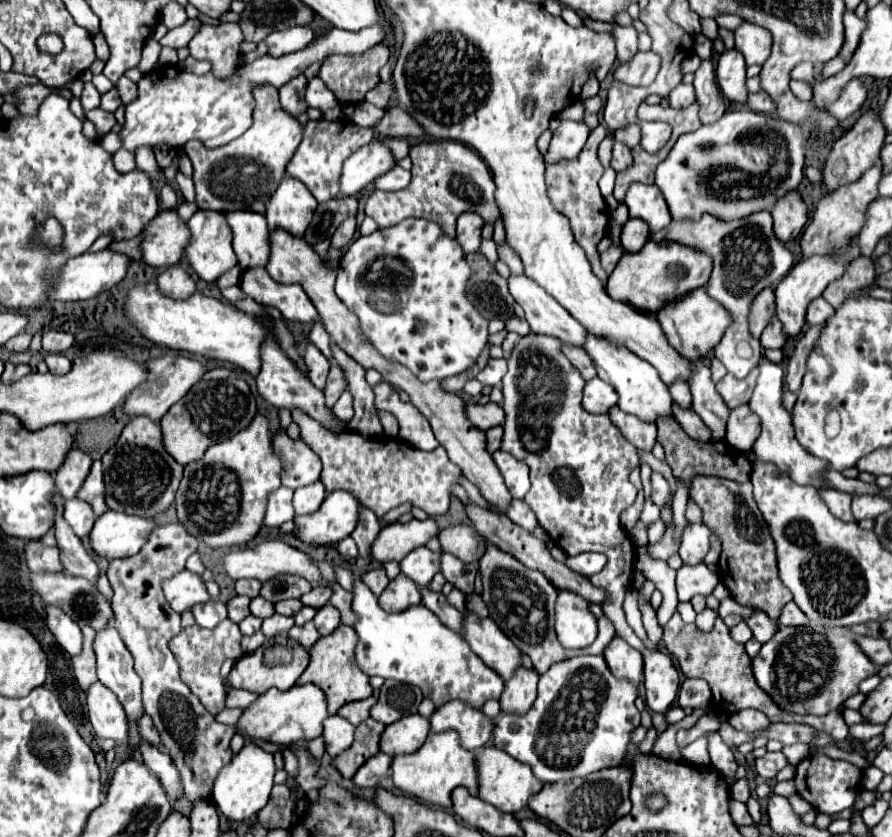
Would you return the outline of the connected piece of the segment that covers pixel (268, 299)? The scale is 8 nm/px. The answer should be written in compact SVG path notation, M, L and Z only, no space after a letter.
M263 268L245 270L239 282L241 290L255 298L259 304L281 310L285 320L311 322L317 318L317 310L305 290L299 284L279 284Z

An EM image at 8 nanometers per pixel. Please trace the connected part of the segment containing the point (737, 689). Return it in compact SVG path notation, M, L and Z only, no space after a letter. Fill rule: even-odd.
M675 612L663 628L663 642L665 642L665 648L677 658L677 662L687 678L703 678L709 682L711 692L713 692L713 704L717 704L713 708L717 712L735 714L745 708L755 708L755 710L767 714L767 718L771 718L771 722L799 722L799 724L807 724L815 730L823 730L823 732L831 734L835 740L847 740L847 724L839 712L825 714L823 718L815 718L813 714L807 714L807 718L803 718L799 714L787 714L787 710L779 710L779 706L775 706L775 702L771 702L771 696L765 690L761 690L759 684L755 682L753 672L751 672L751 658L747 656L745 646L735 642L729 636L729 628L725 626L725 622L721 618L715 622L713 630L705 634L705 632L699 632L695 628L695 624L685 624L681 620L679 612Z

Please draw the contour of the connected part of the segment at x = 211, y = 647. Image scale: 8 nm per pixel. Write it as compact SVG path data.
M225 620L221 622L217 628L213 630L207 630L207 628L199 628L197 624L195 626L189 626L189 628L183 628L171 642L169 642L169 648L171 652L175 654L175 660L179 662L179 674L181 674L181 680L189 686L189 690L203 702L203 706L207 708L207 712L211 714L217 714L225 708L225 686L223 686L223 678L219 674L221 670L221 664L227 660L227 658L241 658L241 632L239 632L239 626L231 620Z

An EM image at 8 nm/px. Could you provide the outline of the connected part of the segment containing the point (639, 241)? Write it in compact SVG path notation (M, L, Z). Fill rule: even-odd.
M631 218L621 232L621 244L625 248L625 252L639 252L651 238L651 230L647 226L647 222L639 220L639 218Z

